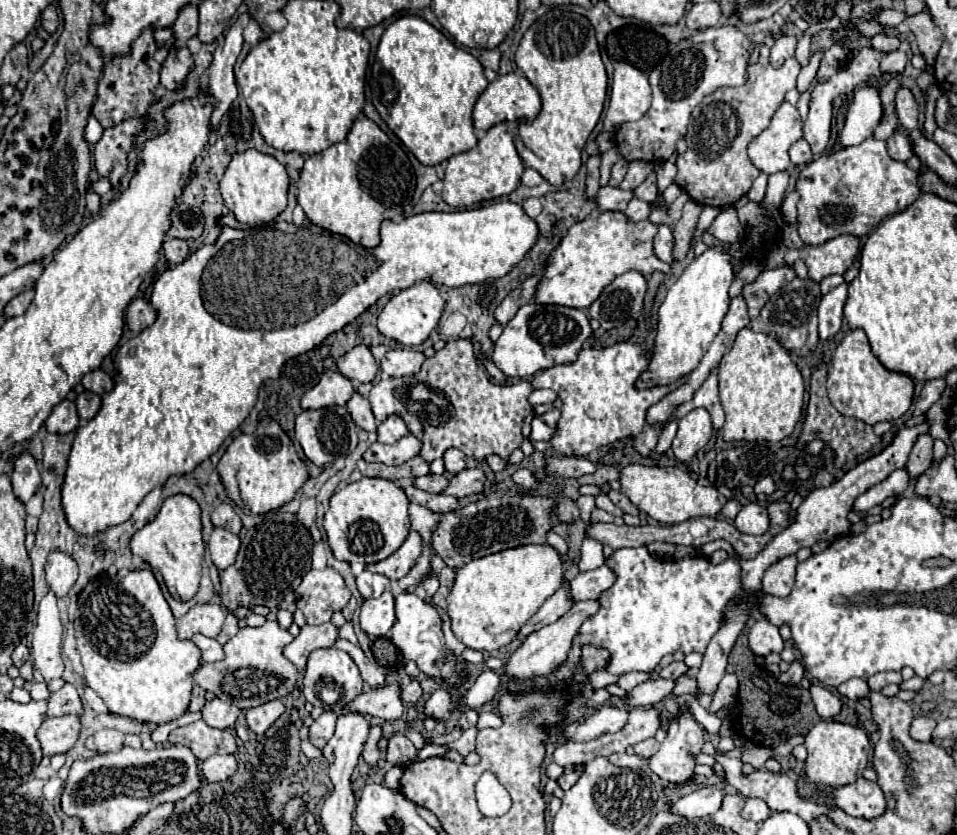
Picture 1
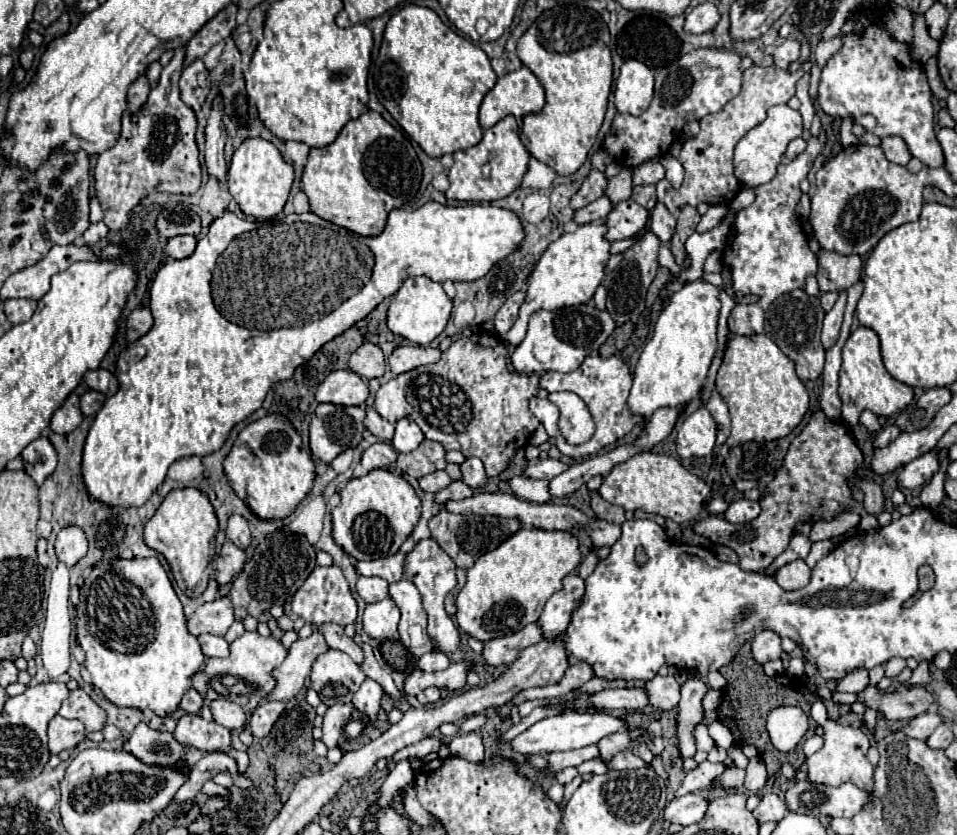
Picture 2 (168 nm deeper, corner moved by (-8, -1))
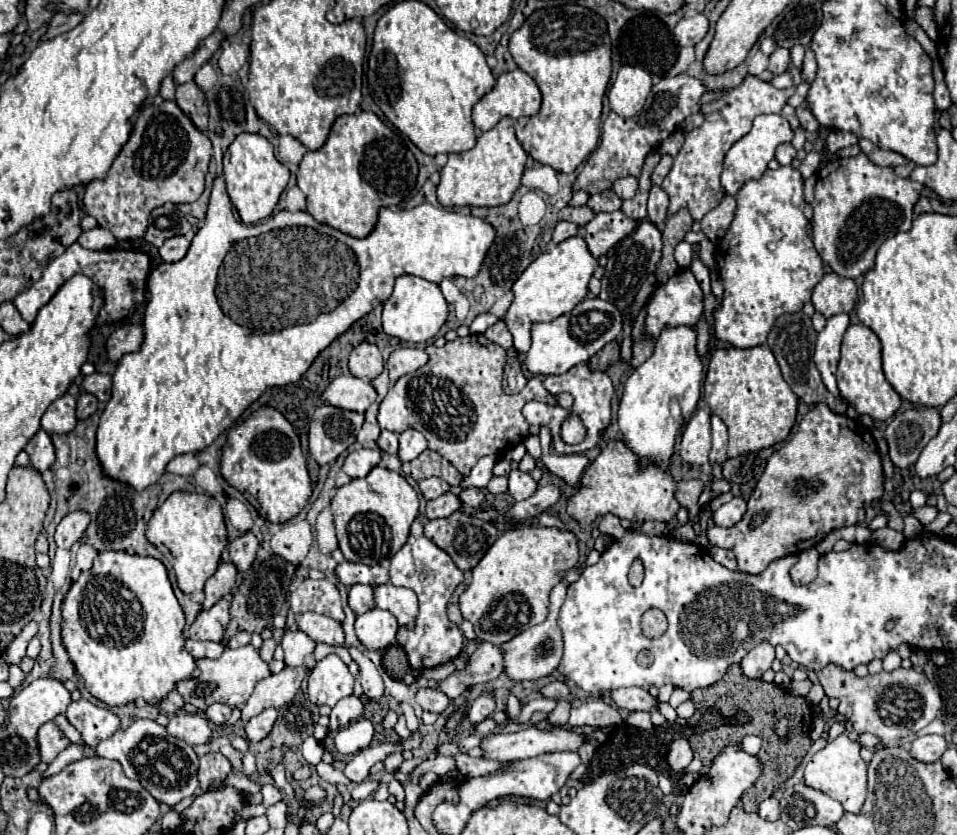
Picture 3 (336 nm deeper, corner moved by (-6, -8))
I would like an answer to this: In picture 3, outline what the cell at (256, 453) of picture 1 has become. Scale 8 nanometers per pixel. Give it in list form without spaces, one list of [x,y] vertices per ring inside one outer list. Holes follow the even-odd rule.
[[[267,406],[253,412],[229,432],[221,454],[221,476],[239,492],[253,496],[263,516],[273,524],[283,524],[297,516],[313,492],[297,432],[281,412]]]

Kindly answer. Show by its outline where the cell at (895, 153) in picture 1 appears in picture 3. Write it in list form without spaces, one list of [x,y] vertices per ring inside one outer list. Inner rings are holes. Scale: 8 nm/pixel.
[[[859,140],[859,146],[861,146],[861,152],[867,154],[867,158],[871,162],[879,164],[879,166],[891,166],[891,168],[895,168],[895,166],[907,164],[905,156],[901,156],[897,152],[891,152],[891,150],[883,150],[883,148],[879,148],[877,144],[873,144],[869,140]]]

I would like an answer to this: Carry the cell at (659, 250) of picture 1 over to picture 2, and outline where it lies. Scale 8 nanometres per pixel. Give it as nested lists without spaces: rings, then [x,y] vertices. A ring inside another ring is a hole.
[[[657,203],[655,209],[651,211],[651,231],[663,241],[669,243],[673,237],[673,229],[675,229],[675,217],[667,211],[665,205]]]

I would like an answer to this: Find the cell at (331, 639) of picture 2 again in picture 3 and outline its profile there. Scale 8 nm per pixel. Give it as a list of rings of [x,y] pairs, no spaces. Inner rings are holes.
[[[313,612],[299,614],[295,616],[299,630],[303,630],[311,640],[315,642],[325,642],[331,646],[343,646],[345,644],[345,634],[339,622],[331,620],[329,616],[319,616]]]

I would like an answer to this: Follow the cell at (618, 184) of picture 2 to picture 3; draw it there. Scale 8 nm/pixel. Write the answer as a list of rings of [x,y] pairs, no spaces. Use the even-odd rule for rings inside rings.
[[[609,188],[609,190],[603,190],[603,192],[593,194],[593,196],[589,198],[587,206],[589,206],[591,210],[595,210],[595,212],[615,212],[615,210],[621,208],[621,202],[623,202],[623,200],[615,194],[615,190]]]

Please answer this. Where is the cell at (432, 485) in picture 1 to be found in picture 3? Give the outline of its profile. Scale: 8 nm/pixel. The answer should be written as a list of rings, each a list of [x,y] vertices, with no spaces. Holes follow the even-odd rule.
[[[427,478],[427,480],[421,480],[419,482],[419,490],[421,494],[425,496],[425,500],[433,500],[445,492],[449,492],[449,484],[445,480],[439,480],[439,478]]]

